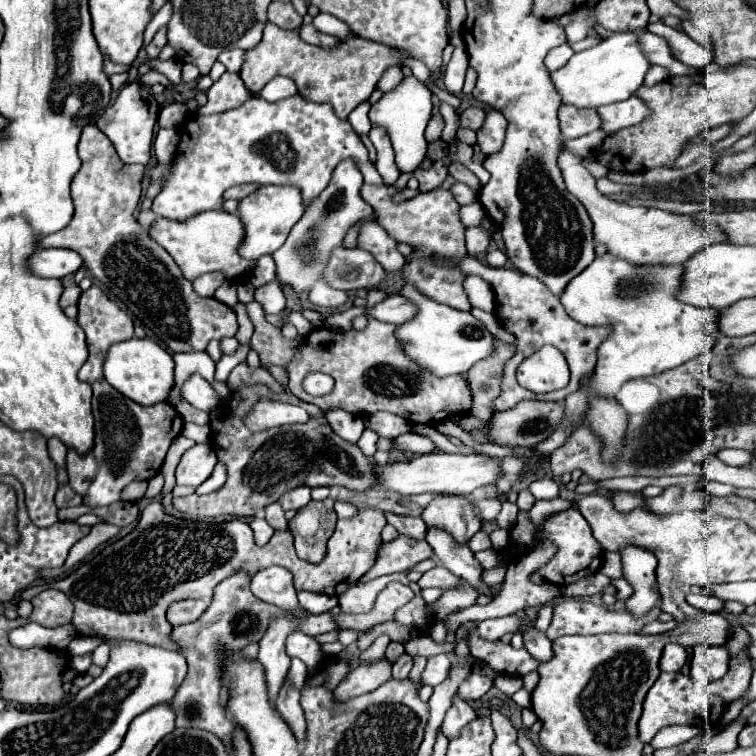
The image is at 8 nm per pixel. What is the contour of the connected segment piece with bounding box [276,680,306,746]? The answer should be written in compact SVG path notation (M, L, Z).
M284 680L278 696L276 696L276 710L282 714L282 718L288 722L288 726L292 728L294 736L298 738L298 744L304 746L304 736L306 736L306 720L300 708L300 692L288 682Z

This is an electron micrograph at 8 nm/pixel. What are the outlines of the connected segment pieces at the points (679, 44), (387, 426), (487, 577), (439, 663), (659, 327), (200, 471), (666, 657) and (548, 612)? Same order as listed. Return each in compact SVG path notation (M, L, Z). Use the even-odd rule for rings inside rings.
M654 22L648 24L648 30L654 34L660 34L668 40L672 54L676 60L684 62L686 66L694 66L694 68L704 68L712 62L712 54L708 54L706 48L702 48L698 42L694 42L692 38L688 38L684 32L678 32L662 22Z
M376 412L374 416L362 416L362 420L366 428L374 430L382 438L396 438L400 434L410 432L410 424L406 424L406 420L390 412Z
M496 566L496 568L492 568L492 570L484 570L482 572L482 580L486 582L486 584L502 584L504 582L504 566Z
M432 656L428 658L428 664L426 664L426 670L422 674L422 684L430 684L430 686L436 686L440 684L442 680L446 680L450 672L450 660L448 656Z
M610 252L596 256L594 262L578 274L564 290L560 302L568 316L584 326L610 326L610 336L598 346L598 362L594 368L592 392L598 396L616 396L620 386L632 378L654 376L664 370L676 368L700 354L706 354L716 342L718 310L696 308L678 300L684 266L634 266Z
M194 444L184 452L176 468L176 484L198 488L214 470L216 452L210 444Z
M666 644L660 658L662 672L678 672L686 662L686 650L680 644Z
M546 604L544 608L540 608L538 618L536 618L536 622L534 622L536 630L544 632L544 630L550 626L550 620L552 620L552 606L550 606L550 604Z

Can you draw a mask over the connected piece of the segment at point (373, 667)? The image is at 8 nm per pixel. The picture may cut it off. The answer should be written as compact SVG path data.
M378 660L372 664L360 664L354 672L350 672L342 684L338 684L338 688L334 688L334 700L336 702L344 702L350 698L356 698L360 694L372 692L376 690L380 684L390 680L390 670L392 670L392 662Z

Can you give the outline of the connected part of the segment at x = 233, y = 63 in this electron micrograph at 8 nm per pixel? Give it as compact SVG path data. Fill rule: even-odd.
M228 50L228 52L222 52L220 56L218 56L218 60L226 66L226 70L228 72L240 72L240 68L242 68L242 64L244 64L244 54L246 54L246 50Z

